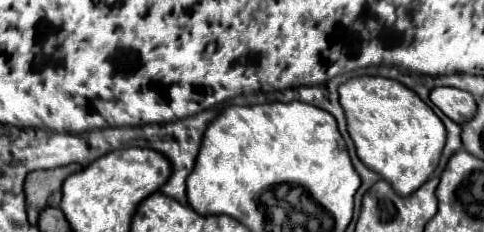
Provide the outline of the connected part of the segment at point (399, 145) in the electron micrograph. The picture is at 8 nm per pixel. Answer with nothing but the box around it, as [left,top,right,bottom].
[338,75,446,195]

